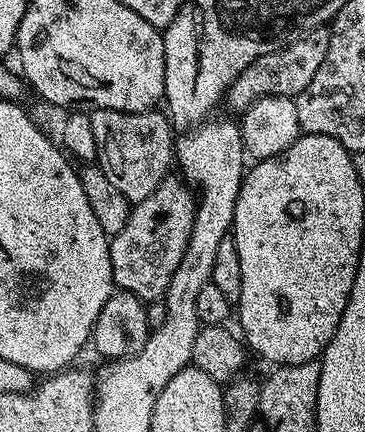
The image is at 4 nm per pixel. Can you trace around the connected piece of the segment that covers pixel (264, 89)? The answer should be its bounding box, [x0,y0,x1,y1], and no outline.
[224,26,330,114]

